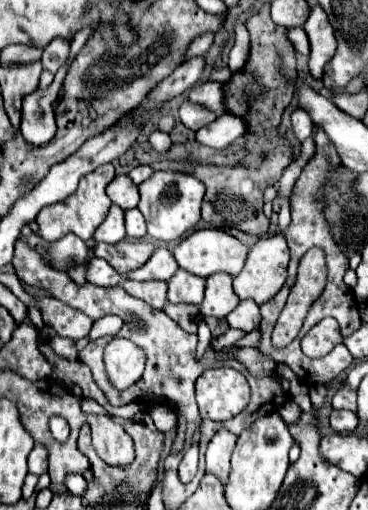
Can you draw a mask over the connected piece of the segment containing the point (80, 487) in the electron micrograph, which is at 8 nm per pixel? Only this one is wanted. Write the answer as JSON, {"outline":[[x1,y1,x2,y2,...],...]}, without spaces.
{"outline":[[68,474,64,480,64,486,72,492,72,494,84,494,86,490,86,480,82,478,82,474]]}

